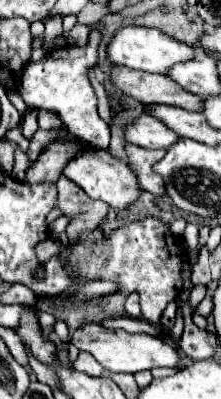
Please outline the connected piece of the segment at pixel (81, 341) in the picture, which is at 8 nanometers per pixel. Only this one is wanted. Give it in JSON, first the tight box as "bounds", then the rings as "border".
{"bounds":[71,324,179,372],"border":[[[85,324],[77,328],[71,336],[71,344],[79,350],[85,350],[93,354],[93,358],[107,370],[111,372],[141,372],[141,370],[151,370],[155,366],[171,366],[175,368],[179,362],[177,348],[163,338],[151,336],[151,334],[129,334],[125,330],[111,330],[101,324]]]}

